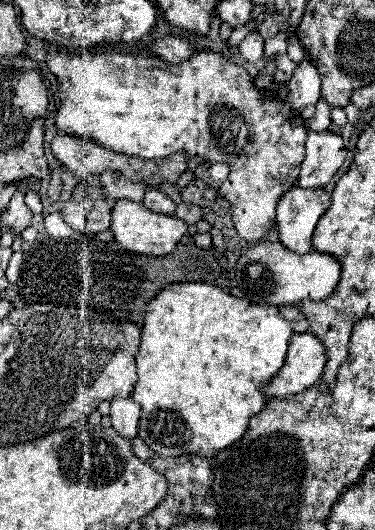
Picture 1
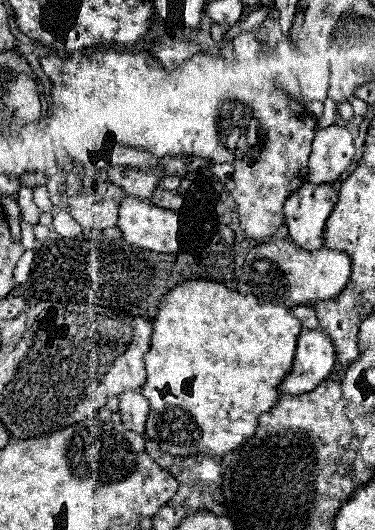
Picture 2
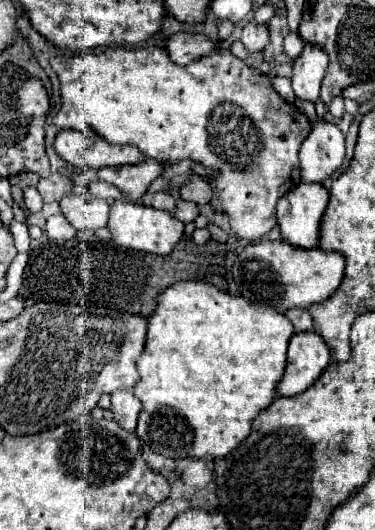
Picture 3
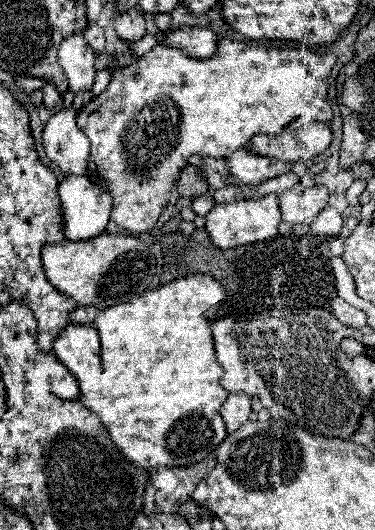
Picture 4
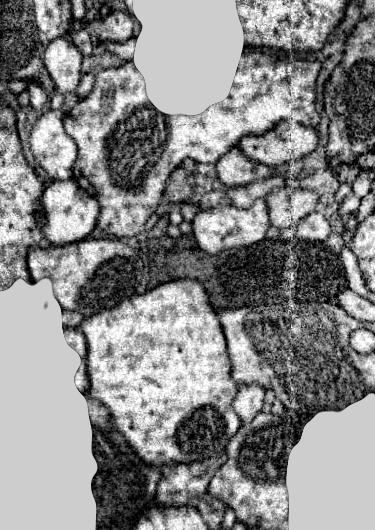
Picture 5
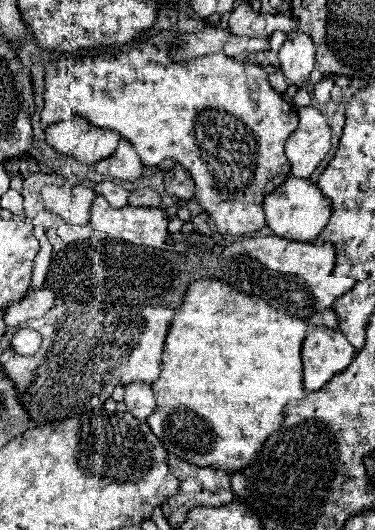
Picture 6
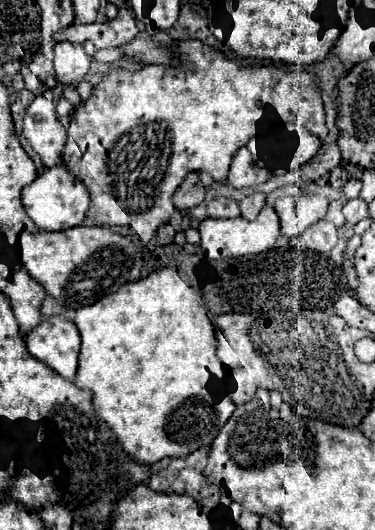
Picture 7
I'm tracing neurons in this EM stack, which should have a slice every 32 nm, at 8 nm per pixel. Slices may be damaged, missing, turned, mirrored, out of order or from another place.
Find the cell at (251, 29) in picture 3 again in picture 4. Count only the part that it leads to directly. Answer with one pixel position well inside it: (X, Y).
(130, 27)

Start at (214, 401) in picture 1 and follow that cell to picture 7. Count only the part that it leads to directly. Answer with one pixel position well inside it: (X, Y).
(147, 350)

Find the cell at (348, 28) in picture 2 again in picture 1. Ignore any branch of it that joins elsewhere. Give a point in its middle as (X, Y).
(351, 42)

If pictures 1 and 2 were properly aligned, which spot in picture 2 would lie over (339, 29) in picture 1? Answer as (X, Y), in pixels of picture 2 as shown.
(331, 33)

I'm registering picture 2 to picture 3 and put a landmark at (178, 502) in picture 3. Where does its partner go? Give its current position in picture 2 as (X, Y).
(186, 500)

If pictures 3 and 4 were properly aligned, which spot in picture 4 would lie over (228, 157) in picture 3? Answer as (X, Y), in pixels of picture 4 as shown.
(159, 151)

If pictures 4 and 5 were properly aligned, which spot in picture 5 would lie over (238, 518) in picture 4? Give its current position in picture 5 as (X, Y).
(251, 512)

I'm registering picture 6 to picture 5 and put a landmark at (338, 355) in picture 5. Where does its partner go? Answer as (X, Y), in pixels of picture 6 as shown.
(50, 356)

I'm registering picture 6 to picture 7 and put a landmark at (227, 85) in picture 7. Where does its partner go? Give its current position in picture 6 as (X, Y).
(140, 74)

